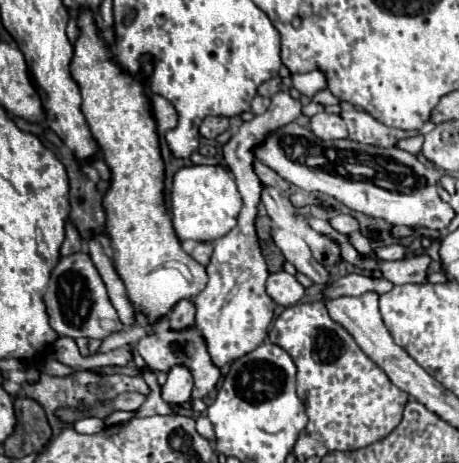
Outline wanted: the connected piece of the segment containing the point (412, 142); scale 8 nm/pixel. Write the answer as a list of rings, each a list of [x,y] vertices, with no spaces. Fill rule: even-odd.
[[[415,136],[415,138],[403,138],[399,144],[397,144],[401,150],[407,150],[411,154],[419,154],[421,152],[421,146],[423,146],[423,136]]]

